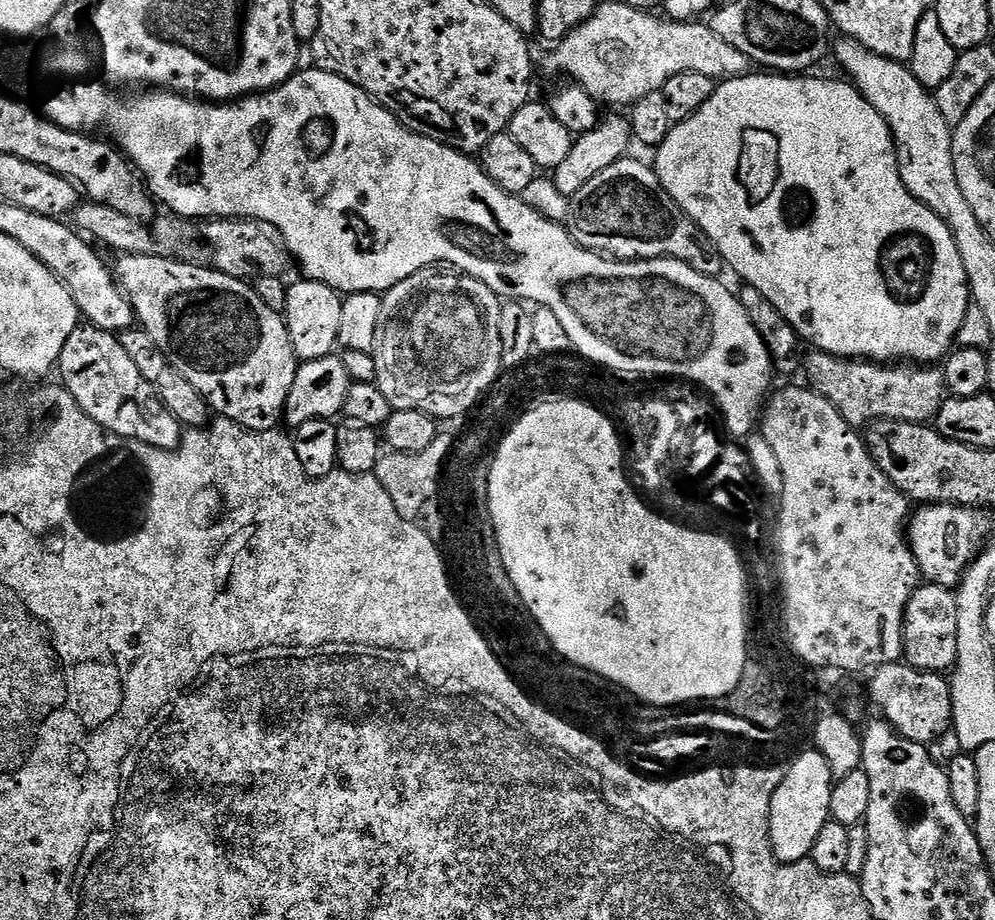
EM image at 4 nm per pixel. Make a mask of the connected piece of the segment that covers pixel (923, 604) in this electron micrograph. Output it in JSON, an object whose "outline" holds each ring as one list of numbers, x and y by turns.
{"outline":[[927,582,915,588,904,611,903,663,909,664,919,672,941,674,957,667,956,655,961,655,962,652,958,642,958,618,962,615,962,608,956,601,956,594,951,588,943,588]]}

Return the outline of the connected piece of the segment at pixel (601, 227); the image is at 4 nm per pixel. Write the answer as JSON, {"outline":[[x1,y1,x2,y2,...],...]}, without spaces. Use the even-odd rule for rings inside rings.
{"outline":[[625,158,614,162,614,166,606,166,602,174,594,174,582,190,578,190,567,201,568,220,566,227,576,243,618,260,662,260,671,258,678,262,686,262,698,274,719,277,726,265,722,254,710,242,710,238,684,213,670,198,670,194,662,186,656,176,655,167,643,164,640,160]]}

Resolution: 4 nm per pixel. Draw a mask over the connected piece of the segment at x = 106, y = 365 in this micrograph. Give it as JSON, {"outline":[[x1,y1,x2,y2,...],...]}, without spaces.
{"outline":[[89,324,77,325,62,348,56,374,60,376,61,387,65,388,71,397,78,402,81,412,87,414,103,430,160,449,170,450,180,444,182,435,180,421,169,411,163,399,160,400,154,394,155,389,138,370,137,364,130,358,129,352,126,351,124,344,115,333,102,331]]}

